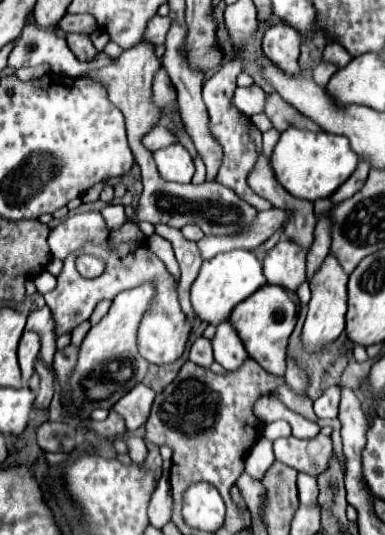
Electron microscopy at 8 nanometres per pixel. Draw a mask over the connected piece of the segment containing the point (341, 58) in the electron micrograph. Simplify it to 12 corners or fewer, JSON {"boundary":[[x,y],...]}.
{"boundary":[[329,44],[323,62],[339,68],[351,62],[351,54],[341,44]]}

